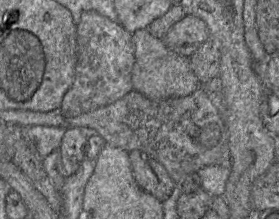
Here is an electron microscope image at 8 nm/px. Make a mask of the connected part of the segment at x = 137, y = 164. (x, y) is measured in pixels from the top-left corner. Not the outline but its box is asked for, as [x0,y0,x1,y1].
[128,150,176,202]

